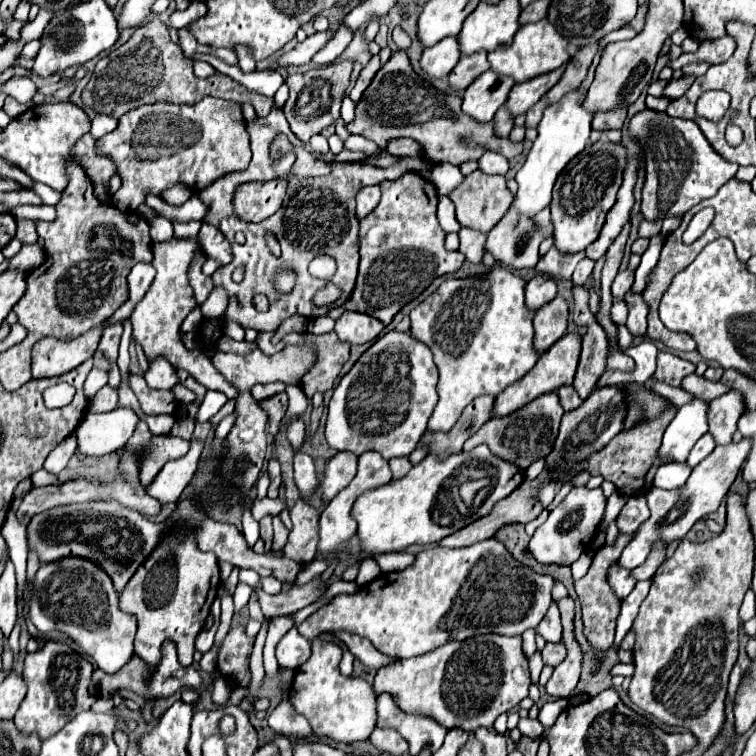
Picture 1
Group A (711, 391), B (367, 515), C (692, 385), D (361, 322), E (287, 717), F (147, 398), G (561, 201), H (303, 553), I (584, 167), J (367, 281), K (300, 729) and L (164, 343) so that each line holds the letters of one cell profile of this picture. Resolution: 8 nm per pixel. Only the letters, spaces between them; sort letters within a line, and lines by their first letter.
A C
B
D
E K
F
G I
H
J
L

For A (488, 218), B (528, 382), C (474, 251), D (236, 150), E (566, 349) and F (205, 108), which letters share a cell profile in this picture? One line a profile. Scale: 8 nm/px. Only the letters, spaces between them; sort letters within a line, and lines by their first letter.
A
B E
C
D F

